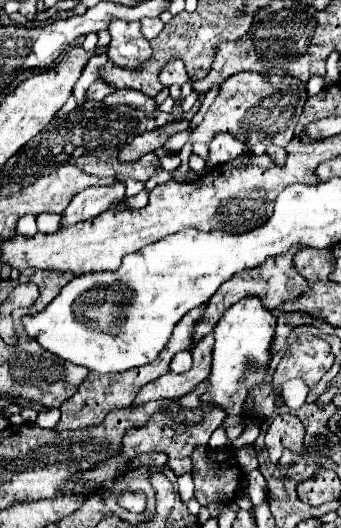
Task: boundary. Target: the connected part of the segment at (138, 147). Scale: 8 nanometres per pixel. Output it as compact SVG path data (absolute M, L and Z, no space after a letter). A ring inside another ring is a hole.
M179 120L179 122L169 122L161 128L155 128L155 130L149 130L149 132L143 132L139 136L133 138L131 144L127 144L125 148L121 148L119 152L119 160L123 162L133 162L133 160L139 160L141 156L149 154L149 152L155 152L159 146L165 144L165 140L175 134L175 132L183 132L189 128L189 122L187 120Z

